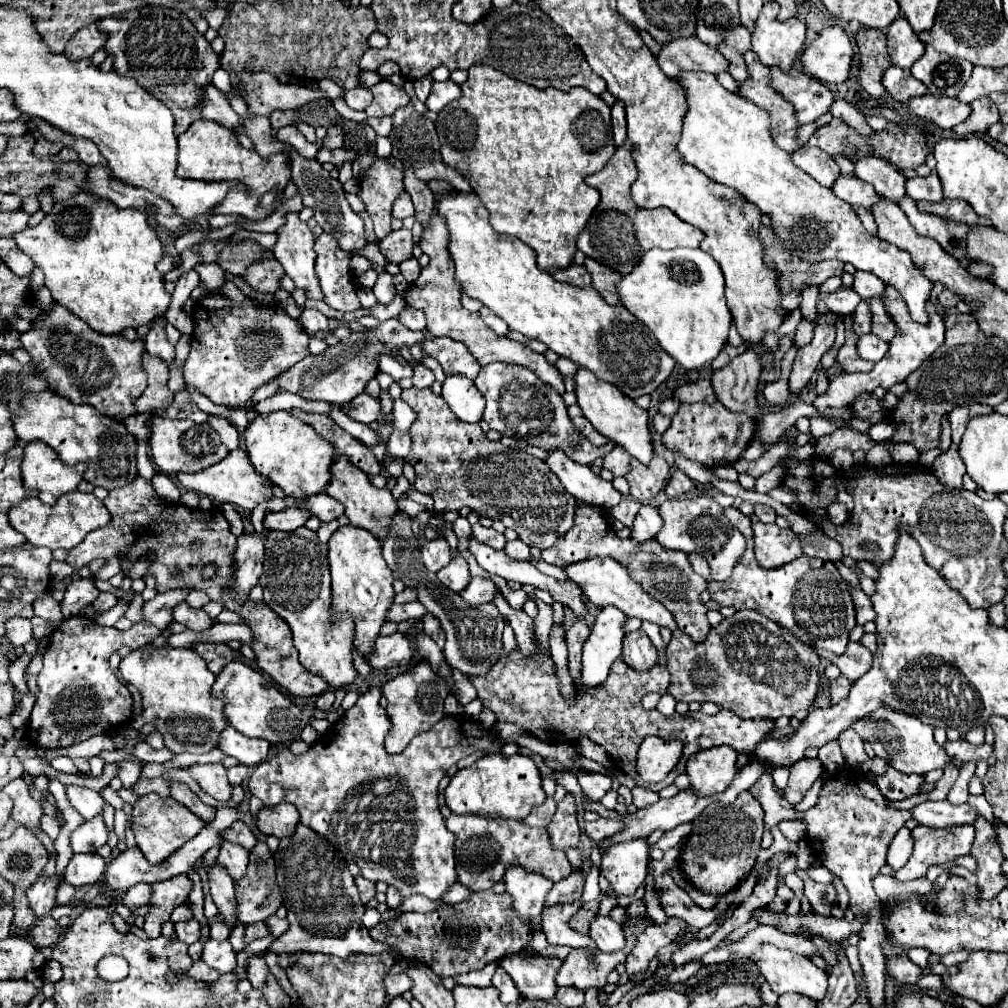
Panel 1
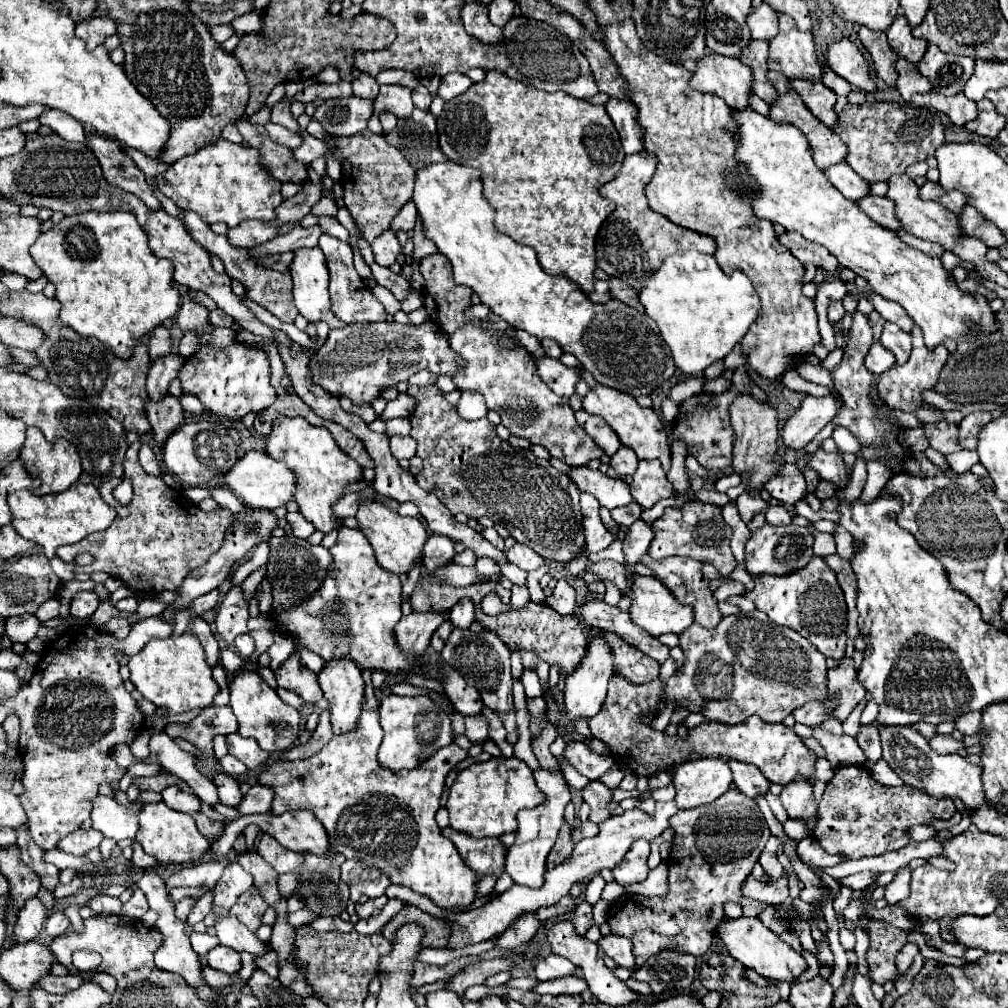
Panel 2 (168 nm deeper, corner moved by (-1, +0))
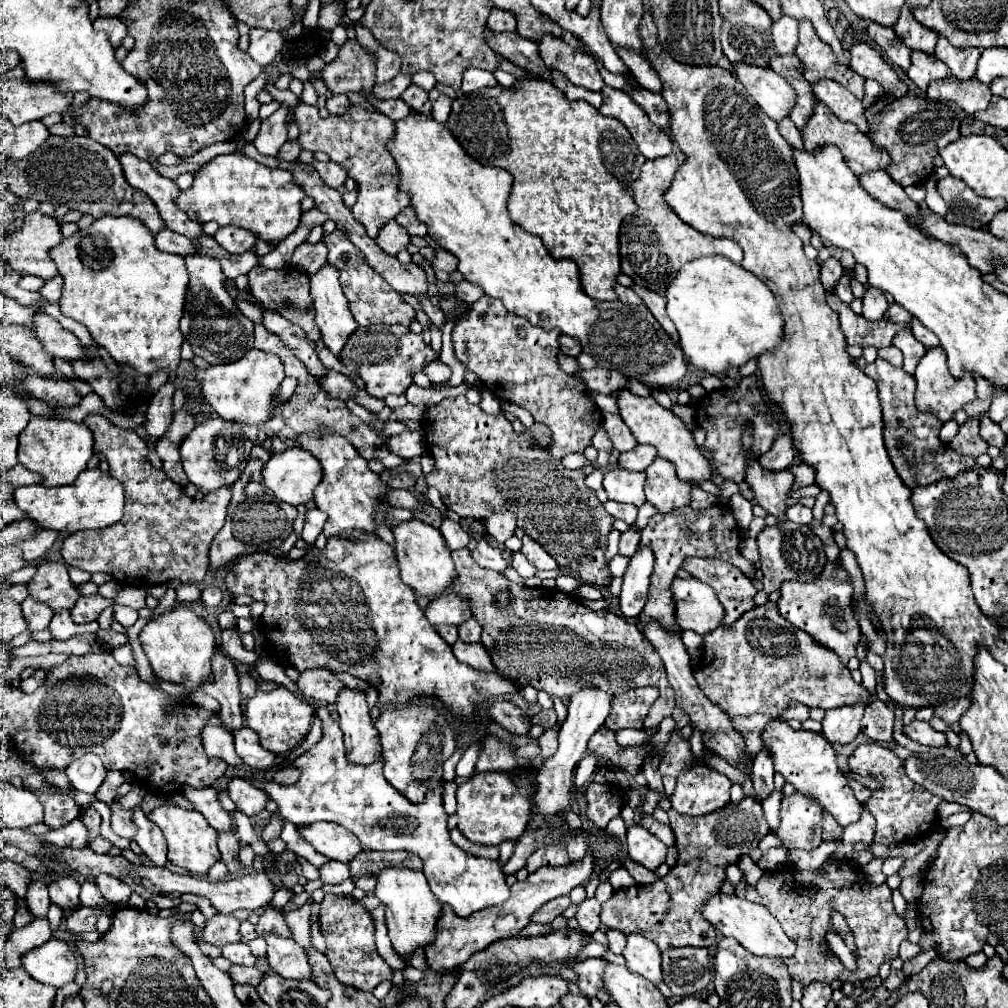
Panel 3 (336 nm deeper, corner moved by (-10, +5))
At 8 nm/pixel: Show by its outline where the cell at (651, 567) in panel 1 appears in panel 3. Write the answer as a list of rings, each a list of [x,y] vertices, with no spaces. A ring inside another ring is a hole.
[[[688,558],[682,568],[700,582],[714,588],[724,606],[724,624],[734,624],[746,610],[754,608],[756,588],[752,582],[730,562],[718,558]]]

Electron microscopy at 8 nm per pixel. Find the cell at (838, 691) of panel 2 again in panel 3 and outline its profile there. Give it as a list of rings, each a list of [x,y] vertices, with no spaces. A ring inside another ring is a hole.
[[[846,704],[840,708],[826,710],[826,716],[822,720],[822,734],[828,742],[838,744],[850,744],[860,732],[860,720],[864,714],[866,704]]]

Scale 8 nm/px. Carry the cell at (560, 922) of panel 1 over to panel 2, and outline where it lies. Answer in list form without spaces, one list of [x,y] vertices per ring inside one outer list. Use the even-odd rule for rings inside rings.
[[[557,921],[553,923],[549,929],[547,929],[547,941],[549,941],[549,947],[555,955],[561,955],[561,957],[567,957],[571,963],[575,963],[579,969],[583,969],[583,975],[585,975],[585,981],[589,985],[589,991],[593,993],[593,997],[609,1007],[625,1007],[625,1005],[631,1005],[635,1001],[639,1001],[639,993],[631,991],[625,981],[621,981],[605,963],[603,959],[599,957],[597,953],[597,943],[589,941],[587,937],[581,937],[575,933],[575,927],[569,923],[569,921]]]

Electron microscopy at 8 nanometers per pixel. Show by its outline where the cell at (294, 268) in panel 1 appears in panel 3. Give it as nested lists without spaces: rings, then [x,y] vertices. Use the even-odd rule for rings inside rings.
[[[324,264],[310,276],[310,296],[314,300],[316,324],[322,332],[322,340],[338,356],[358,324],[348,308],[346,296],[342,294],[336,268]]]

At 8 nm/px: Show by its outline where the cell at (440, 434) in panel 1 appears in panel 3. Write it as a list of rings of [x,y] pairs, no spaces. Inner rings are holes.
[[[464,396],[446,398],[436,404],[436,408],[424,416],[424,426],[428,430],[426,444],[436,460],[434,470],[424,476],[428,486],[438,488],[442,502],[460,514],[462,518],[476,518],[486,520],[494,512],[514,512],[518,518],[518,526],[524,532],[542,544],[542,548],[564,568],[574,570],[582,580],[596,586],[610,584],[610,572],[604,564],[606,552],[606,536],[612,530],[612,522],[616,520],[604,508],[604,504],[596,498],[592,490],[584,486],[584,472],[582,470],[568,470],[562,466],[560,460],[552,458],[544,448],[532,448],[530,440],[538,440],[538,434],[544,434],[544,426],[536,424],[532,430],[524,434],[516,434],[512,422],[506,420],[502,412],[488,414],[480,406],[470,404]]]

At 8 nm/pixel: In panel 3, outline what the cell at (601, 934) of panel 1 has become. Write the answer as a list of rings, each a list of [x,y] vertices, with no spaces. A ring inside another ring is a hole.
[[[628,934],[624,958],[630,972],[640,974],[654,984],[662,980],[660,950],[656,948],[656,944],[652,944],[652,940],[644,940],[644,936],[640,934]]]

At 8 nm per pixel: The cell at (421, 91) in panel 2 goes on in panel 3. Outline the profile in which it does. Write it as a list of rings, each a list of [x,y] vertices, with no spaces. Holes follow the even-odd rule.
[[[432,90],[430,92],[430,100],[432,100],[432,118],[436,122],[446,122],[448,114],[450,114],[452,100],[446,94],[442,94],[440,90]]]

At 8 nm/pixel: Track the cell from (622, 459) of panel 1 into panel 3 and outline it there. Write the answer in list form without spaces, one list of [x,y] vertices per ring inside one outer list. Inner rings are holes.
[[[638,444],[636,448],[628,450],[628,452],[622,452],[620,458],[618,458],[618,464],[626,470],[632,470],[632,472],[642,472],[646,470],[652,460],[656,458],[656,448],[652,446],[644,446],[644,444]]]

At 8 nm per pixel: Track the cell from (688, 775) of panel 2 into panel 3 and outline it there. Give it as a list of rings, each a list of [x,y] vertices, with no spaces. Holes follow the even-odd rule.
[[[696,766],[676,778],[672,808],[686,816],[704,816],[730,802],[730,778],[706,766]]]

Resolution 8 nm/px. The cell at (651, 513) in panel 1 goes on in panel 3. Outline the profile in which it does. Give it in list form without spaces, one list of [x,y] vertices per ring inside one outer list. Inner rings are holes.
[[[638,546],[624,574],[624,584],[622,584],[622,594],[620,594],[620,610],[624,618],[636,618],[642,612],[644,604],[648,602],[652,568],[654,568],[652,550]]]

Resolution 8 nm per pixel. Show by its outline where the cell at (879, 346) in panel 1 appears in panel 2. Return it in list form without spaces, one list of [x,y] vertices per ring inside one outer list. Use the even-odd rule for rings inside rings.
[[[875,341],[865,357],[865,367],[873,373],[873,375],[881,375],[887,369],[891,369],[895,365],[895,355],[887,353],[887,349],[883,349],[883,345],[879,341]]]

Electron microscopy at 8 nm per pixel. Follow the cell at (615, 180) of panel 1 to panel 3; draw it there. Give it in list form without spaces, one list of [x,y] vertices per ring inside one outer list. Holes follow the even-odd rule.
[[[676,146],[668,156],[656,158],[656,160],[646,160],[640,172],[640,178],[628,186],[628,190],[634,194],[634,202],[638,210],[628,216],[622,222],[620,228],[620,266],[622,272],[626,272],[636,284],[644,284],[646,288],[664,294],[666,286],[670,280],[676,276],[678,268],[698,256],[726,256],[732,262],[740,264],[742,262],[742,248],[734,240],[724,240],[724,238],[714,238],[706,236],[702,232],[696,232],[692,226],[684,224],[672,208],[664,202],[662,194],[670,186],[674,172],[680,168],[684,160],[684,152],[680,152]]]

